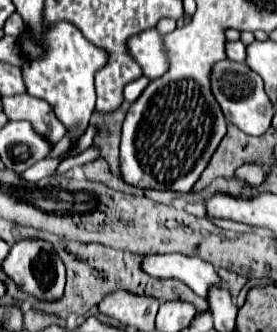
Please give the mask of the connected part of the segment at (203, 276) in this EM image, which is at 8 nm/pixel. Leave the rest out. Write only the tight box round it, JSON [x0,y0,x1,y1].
[141,253,227,297]

